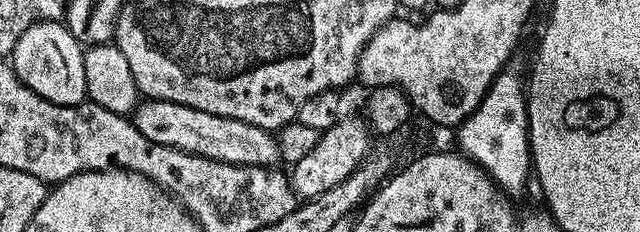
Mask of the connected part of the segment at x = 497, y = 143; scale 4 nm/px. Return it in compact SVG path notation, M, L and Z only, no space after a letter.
M514 65L503 68L485 93L481 105L459 124L458 150L473 160L491 178L491 182L504 192L519 191L532 174L531 137L527 133L527 93L525 79Z

